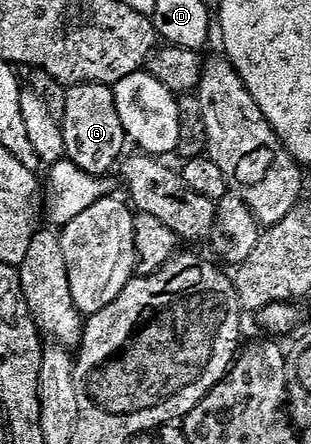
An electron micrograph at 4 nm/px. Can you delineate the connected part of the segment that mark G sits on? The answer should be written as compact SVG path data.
M81 82L79 86L69 87L61 127L65 157L76 164L76 168L89 174L106 176L114 165L115 169L123 161L127 153L126 129L124 124L120 124L120 112L116 112L116 100L111 87L101 86L98 82Z

